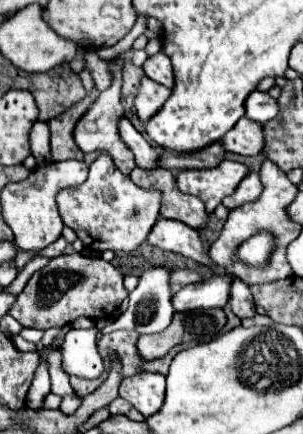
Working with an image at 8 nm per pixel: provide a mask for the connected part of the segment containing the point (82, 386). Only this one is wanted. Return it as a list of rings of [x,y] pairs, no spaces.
[[[70,376],[70,384],[72,384],[72,388],[74,388],[74,392],[76,392],[78,396],[90,394],[90,392],[96,390],[102,382],[104,382],[104,376],[100,376],[98,380],[80,380],[78,376]]]

